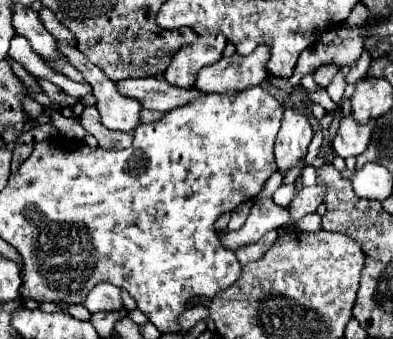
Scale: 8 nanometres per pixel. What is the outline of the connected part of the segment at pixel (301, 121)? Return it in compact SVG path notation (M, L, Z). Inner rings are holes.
M285 108L285 118L275 138L275 162L281 174L287 174L299 160L303 160L311 138L313 130L307 116L293 108Z

